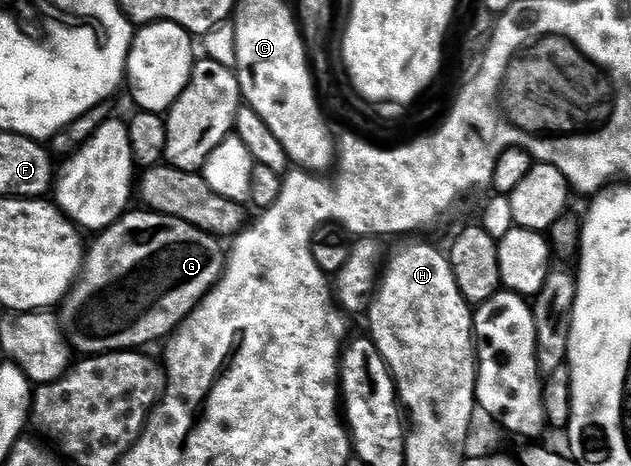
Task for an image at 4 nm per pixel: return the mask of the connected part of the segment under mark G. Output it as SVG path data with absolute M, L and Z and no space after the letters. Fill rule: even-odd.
M129 211L103 230L86 253L86 264L72 290L63 302L63 324L67 336L84 355L113 351L136 351L151 341L163 342L172 336L195 311L201 299L220 282L224 274L226 249L221 238L203 233L198 227L177 217L143 211Z

